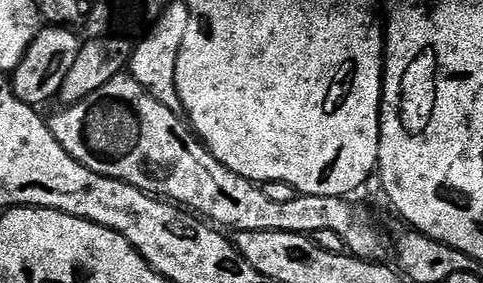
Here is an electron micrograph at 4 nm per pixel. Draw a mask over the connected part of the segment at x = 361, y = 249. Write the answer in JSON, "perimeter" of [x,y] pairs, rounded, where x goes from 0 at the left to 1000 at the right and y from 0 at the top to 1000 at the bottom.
{"perimeter":[[[248,258],[236,265],[230,283],[217,300],[209,300],[209,314],[201,314],[193,329],[184,329],[172,350],[159,353],[155,364],[133,375],[133,392],[122,392],[114,410],[104,410],[101,445],[110,484],[118,484],[122,509],[135,527],[135,541],[143,541],[168,583],[176,583],[176,597],[193,597],[193,611],[201,611],[209,625],[226,625],[242,640],[259,640],[267,654],[275,654],[284,668],[302,675],[306,689],[323,693],[340,710],[352,710],[389,749],[402,753],[406,763],[418,767],[422,777],[435,781],[439,792],[451,795],[455,806],[472,809],[476,820],[491,816],[524,816],[528,823],[553,823],[565,816],[569,823],[615,823],[617,830],[634,830],[642,837],[652,816],[665,809],[681,809],[689,823],[698,823],[698,837],[706,837],[712,876],[725,898],[737,901],[741,915],[758,915],[762,922],[785,922],[793,905],[793,816],[776,792],[776,774],[752,731],[741,731],[739,721],[727,717],[725,700],[712,696],[656,696],[654,689],[621,689],[613,686],[607,710],[557,710],[557,696],[549,696],[542,657],[524,640],[516,640],[507,625],[499,625],[491,611],[482,611],[482,597],[466,597],[466,583],[458,583],[458,569],[449,569],[449,555],[441,555],[441,541],[429,534],[429,516],[412,502],[410,477],[395,459],[393,445],[366,399],[358,399],[350,385],[342,385],[342,371],[333,371],[333,357],[325,357],[325,343],[317,343],[306,329],[296,304],[282,286],[269,258]]]}

